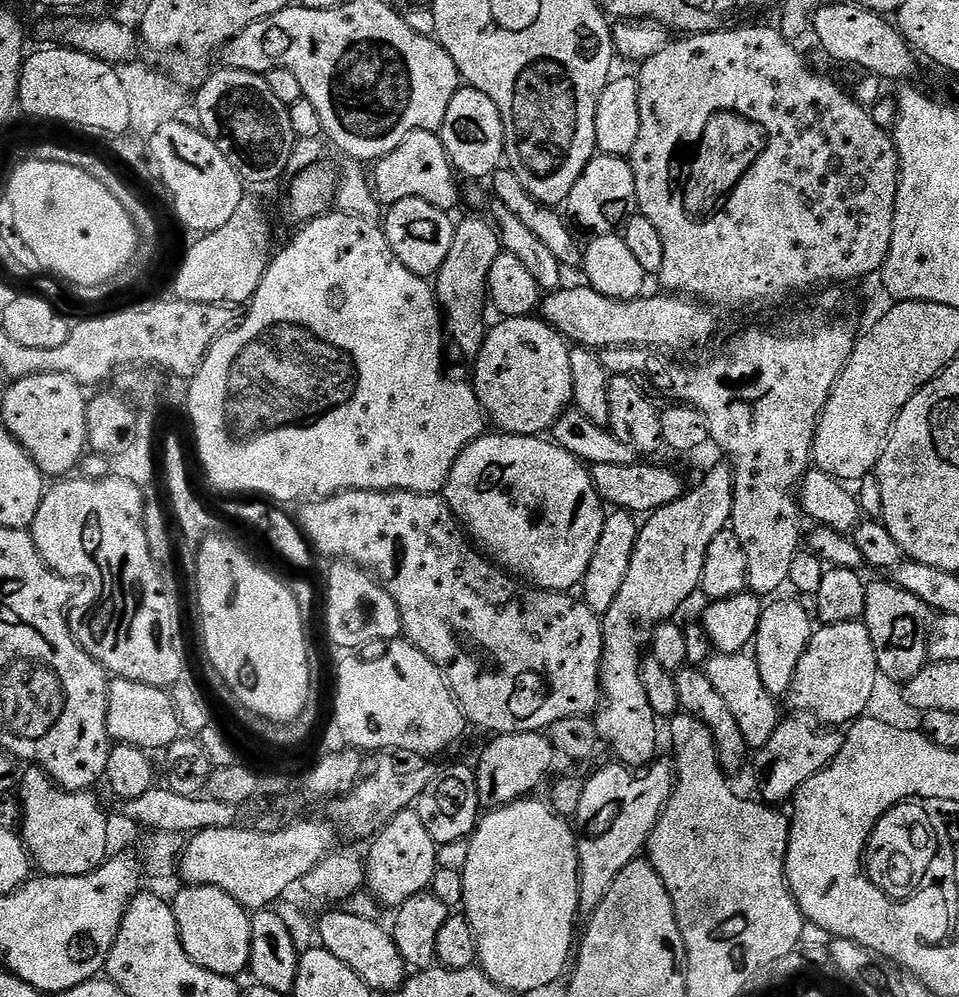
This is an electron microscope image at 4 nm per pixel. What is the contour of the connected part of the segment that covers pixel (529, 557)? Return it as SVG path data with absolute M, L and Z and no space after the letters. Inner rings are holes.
M495 435L479 436L462 450L454 462L454 470L450 470L442 495L465 533L476 538L475 543L501 569L549 592L568 592L583 581L586 566L590 566L590 558L594 558L594 546L598 546L598 538L602 538L606 508L594 486L591 471L551 439Z

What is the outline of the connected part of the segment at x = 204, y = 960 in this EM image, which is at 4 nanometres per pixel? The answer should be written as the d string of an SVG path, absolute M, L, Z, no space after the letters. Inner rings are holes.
M184 886L181 889L171 905L186 954L190 954L195 964L214 974L239 977L239 972L248 968L251 954L252 918L249 909L217 888Z

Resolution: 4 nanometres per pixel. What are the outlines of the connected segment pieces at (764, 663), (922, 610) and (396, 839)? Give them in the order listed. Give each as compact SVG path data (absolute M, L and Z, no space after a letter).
M776 600L765 607L762 618L758 622L756 639L754 641L754 657L758 664L762 683L766 690L774 698L787 697L794 682L794 670L798 662L802 662L802 654L808 648L808 643L814 631L814 620L808 612L796 600Z
M888 578L871 581L866 590L866 610L862 623L868 627L870 638L876 647L876 667L879 675L888 680L903 682L914 678L918 670L929 663L928 629L934 613L914 594Z
M415 810L399 812L389 824L385 824L376 833L371 844L372 849L368 852L368 860L366 859L366 888L385 909L395 910L402 902L406 902L406 898L414 898L414 894L431 889L432 879L438 867L438 861L436 861L438 845L430 838L426 826L422 826L422 818L418 818Z

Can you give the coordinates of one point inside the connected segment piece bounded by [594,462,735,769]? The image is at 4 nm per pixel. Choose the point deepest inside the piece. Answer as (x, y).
(670, 552)

